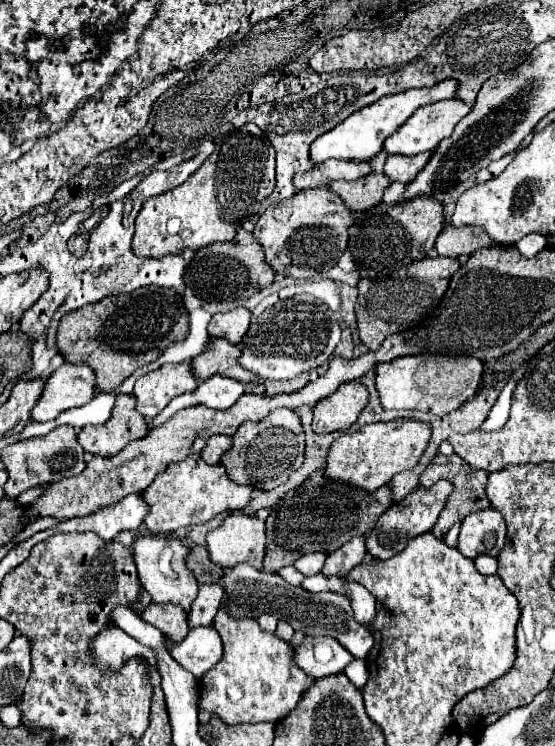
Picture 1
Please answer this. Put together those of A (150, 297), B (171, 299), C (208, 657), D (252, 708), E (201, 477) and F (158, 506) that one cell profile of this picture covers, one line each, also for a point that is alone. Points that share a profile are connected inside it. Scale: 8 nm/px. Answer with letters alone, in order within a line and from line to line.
A B
C
D
E F

